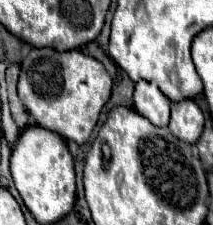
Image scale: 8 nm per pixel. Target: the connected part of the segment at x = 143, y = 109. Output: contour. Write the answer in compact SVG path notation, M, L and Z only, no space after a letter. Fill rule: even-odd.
M137 82L135 84L135 110L145 116L151 124L155 126L167 126L169 124L169 112L171 112L171 102L157 90L155 84L151 82Z

